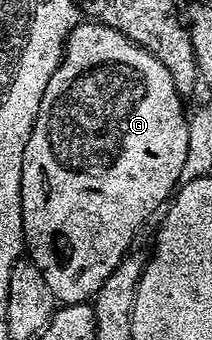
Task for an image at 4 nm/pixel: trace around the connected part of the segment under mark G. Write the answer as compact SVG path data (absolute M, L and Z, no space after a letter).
M95 20L81 21L72 29L68 44L64 47L61 64L54 76L50 76L50 84L46 84L30 140L26 140L26 152L22 156L22 220L26 254L36 265L38 272L42 272L46 284L50 284L50 292L54 292L57 303L71 304L94 299L103 282L128 253L134 242L132 237L143 228L144 221L173 197L186 159L189 123L189 115L184 114L184 106L180 102L183 102L182 95L174 88L170 72L156 57L143 50L138 43L129 40L125 34Z

